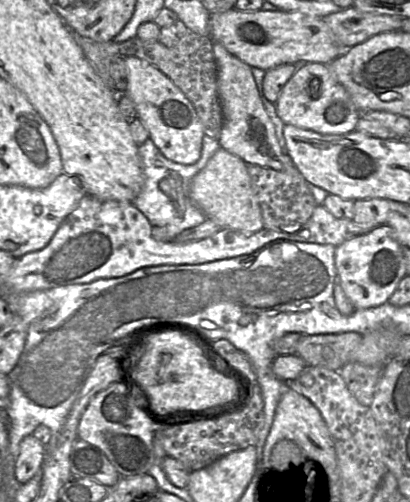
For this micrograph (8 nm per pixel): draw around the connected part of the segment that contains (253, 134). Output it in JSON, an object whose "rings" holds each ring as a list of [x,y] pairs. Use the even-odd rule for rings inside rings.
{"rings":[[[213,43],[217,73],[217,90],[220,98],[223,125],[218,142],[220,147],[241,158],[246,164],[255,164],[276,171],[297,172],[297,168],[282,150],[274,125],[259,96],[252,67],[231,54],[220,43]]]}

